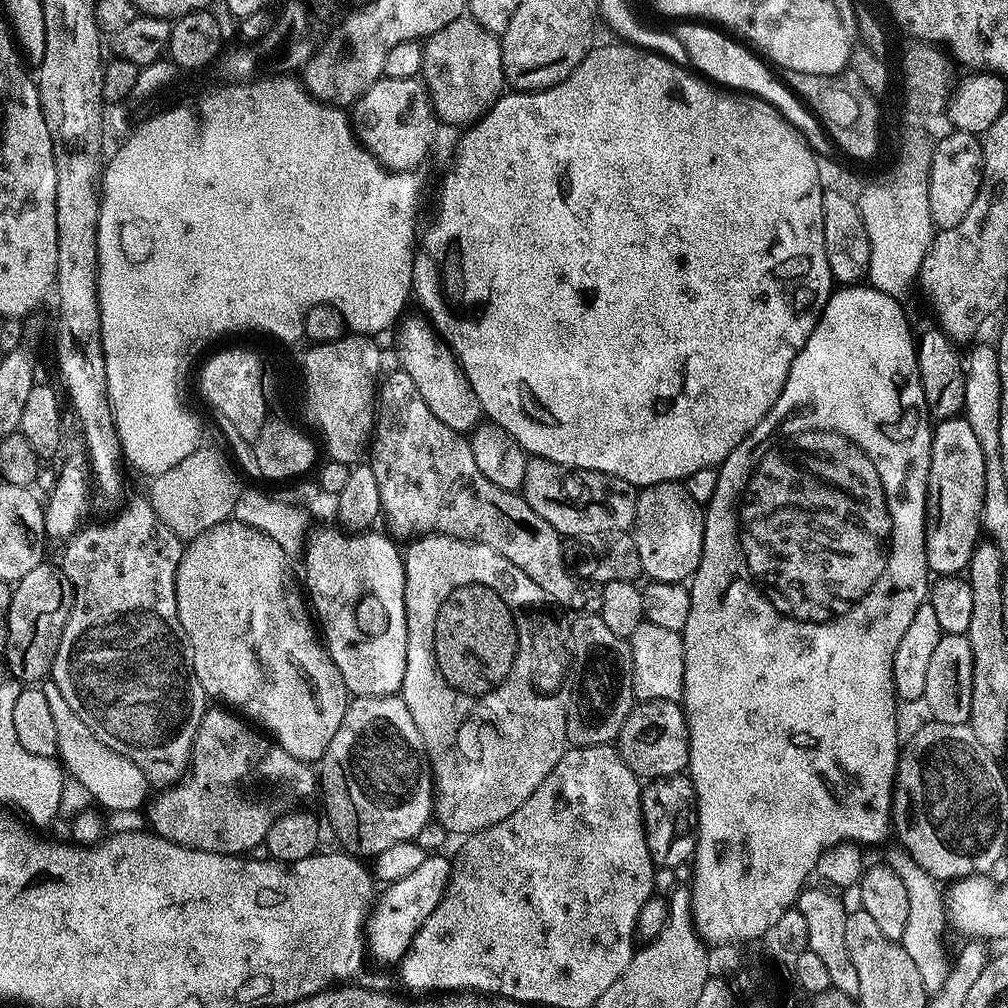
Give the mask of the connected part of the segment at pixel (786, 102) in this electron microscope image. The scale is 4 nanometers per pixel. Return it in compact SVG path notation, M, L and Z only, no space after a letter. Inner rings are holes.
M680 22L677 24L680 25L674 28L674 33L678 42L682 42L682 46L686 50L687 63L701 77L707 78L711 83L723 86L725 89L735 90L737 93L747 94L766 101L793 128L799 130L801 136L808 141L813 152L817 154L828 152L830 140L824 129L820 127L819 120L800 103L799 96L755 51L749 50L739 39L733 38L727 31L721 30L719 27L709 26L704 22Z

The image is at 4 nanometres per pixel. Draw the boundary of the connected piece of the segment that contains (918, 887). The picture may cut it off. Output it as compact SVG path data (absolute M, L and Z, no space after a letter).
M892 842L892 845L885 850L882 856L883 863L902 878L902 886L906 886L906 894L910 897L910 910L906 917L906 930L902 930L902 938L899 940L901 946L910 954L910 959L918 966L918 974L922 974L924 989L930 994L935 994L943 987L950 971L950 956L944 949L944 928L946 929L946 913L944 910L944 899L942 888L936 879L918 862L910 858L906 849L901 848L899 843Z

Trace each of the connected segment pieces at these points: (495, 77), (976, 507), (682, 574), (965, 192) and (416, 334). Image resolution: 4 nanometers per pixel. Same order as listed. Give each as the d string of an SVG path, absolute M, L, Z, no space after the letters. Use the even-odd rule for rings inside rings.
M463 14L423 41L419 75L428 90L433 113L441 125L471 126L489 112L506 88L502 50L497 33L487 32Z
M964 418L941 420L932 430L928 506L924 509L924 545L929 569L940 576L963 573L982 536L986 471L982 449Z
M671 480L641 488L636 494L636 523L631 529L636 543L640 570L652 582L687 581L695 576L704 545L705 509L690 498L683 483Z
M949 131L949 136L941 138L932 148L932 164L928 179L930 194L930 218L937 229L953 228L966 218L978 186L982 182L984 169L984 146L981 137L975 132Z
M408 314L395 325L395 332L394 347L400 359L400 367L410 378L414 378L414 386L418 387L426 406L430 407L442 422L446 422L450 430L461 434L471 433L482 418L480 403L472 393L470 382L460 368L455 352L442 339L433 321L424 314Z

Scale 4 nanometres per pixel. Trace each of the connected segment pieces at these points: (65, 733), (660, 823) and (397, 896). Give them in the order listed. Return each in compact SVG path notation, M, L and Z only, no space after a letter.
M51 680L43 681L40 689L46 702L49 703L50 714L53 715L57 755L60 757L61 765L71 777L82 782L82 785L91 792L93 801L101 805L102 798L106 798L106 788L112 788L112 782L116 780L124 782L126 778L124 774L128 774L126 770L128 768L135 770L136 766L98 740L97 736L67 705L56 683Z
M687 775L649 780L640 794L646 846L656 868L679 869L696 855L696 791Z
M428 854L418 870L383 889L385 892L381 894L380 901L378 896L371 905L370 915L366 920L366 948L372 951L374 959L393 966L400 964L412 945L412 939L418 934L426 918L434 914L438 902L444 897L451 873L452 860L447 855Z

